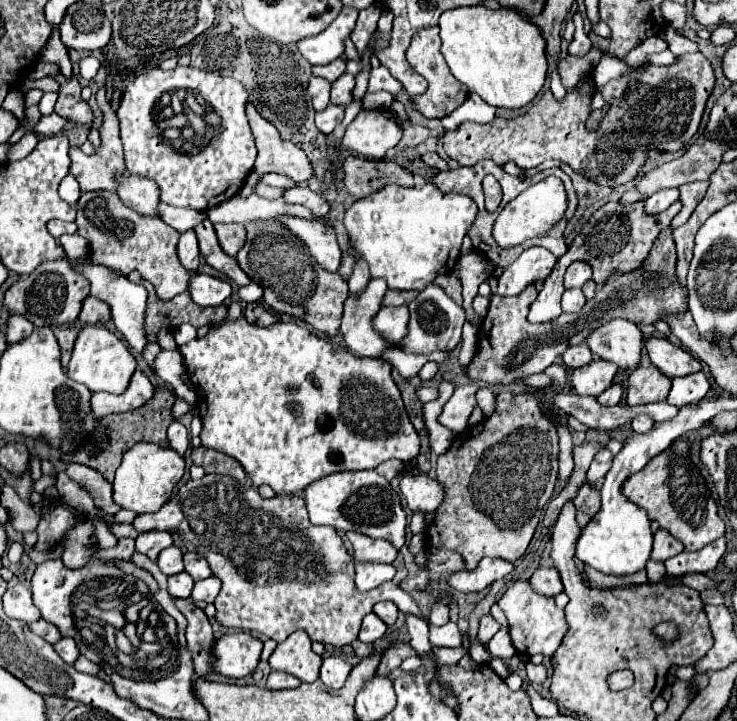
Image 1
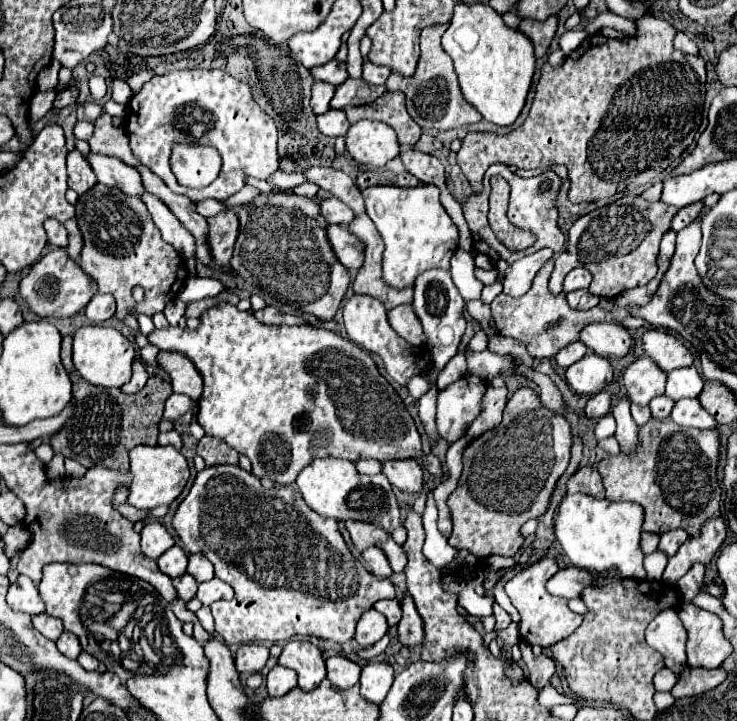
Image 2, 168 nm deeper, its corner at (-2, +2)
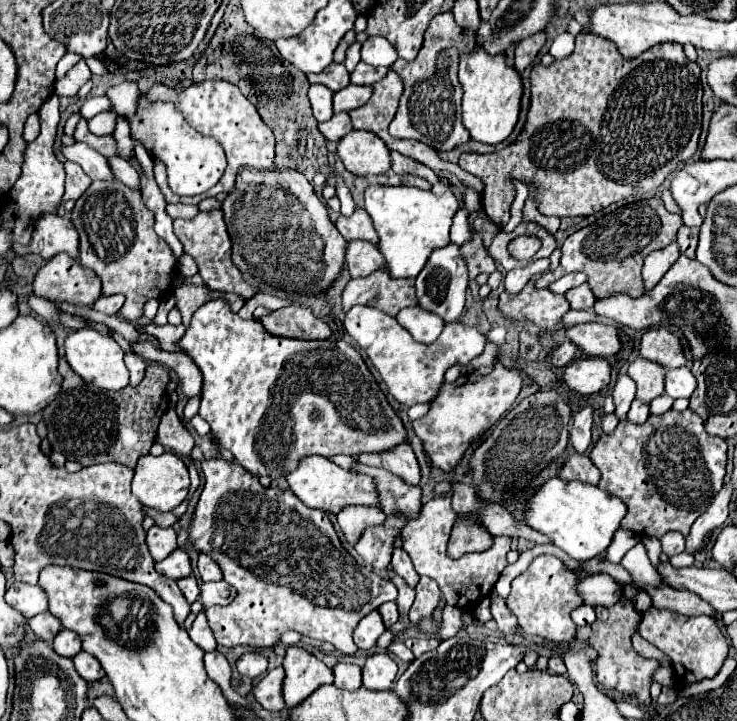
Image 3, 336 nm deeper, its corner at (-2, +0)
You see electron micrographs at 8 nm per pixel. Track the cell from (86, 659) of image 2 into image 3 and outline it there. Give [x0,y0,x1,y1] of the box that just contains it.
[73,651,105,683]

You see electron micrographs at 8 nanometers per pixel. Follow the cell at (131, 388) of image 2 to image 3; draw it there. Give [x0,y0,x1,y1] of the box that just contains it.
[125,353,147,387]

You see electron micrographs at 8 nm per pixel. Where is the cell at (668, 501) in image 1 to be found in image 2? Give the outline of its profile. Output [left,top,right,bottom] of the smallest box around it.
[599,417,721,537]

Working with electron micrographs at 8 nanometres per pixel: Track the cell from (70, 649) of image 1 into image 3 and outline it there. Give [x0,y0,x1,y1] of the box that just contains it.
[53,629,81,659]

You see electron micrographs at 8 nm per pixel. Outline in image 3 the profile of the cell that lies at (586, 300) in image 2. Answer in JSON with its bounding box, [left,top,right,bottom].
[565,283,597,309]

